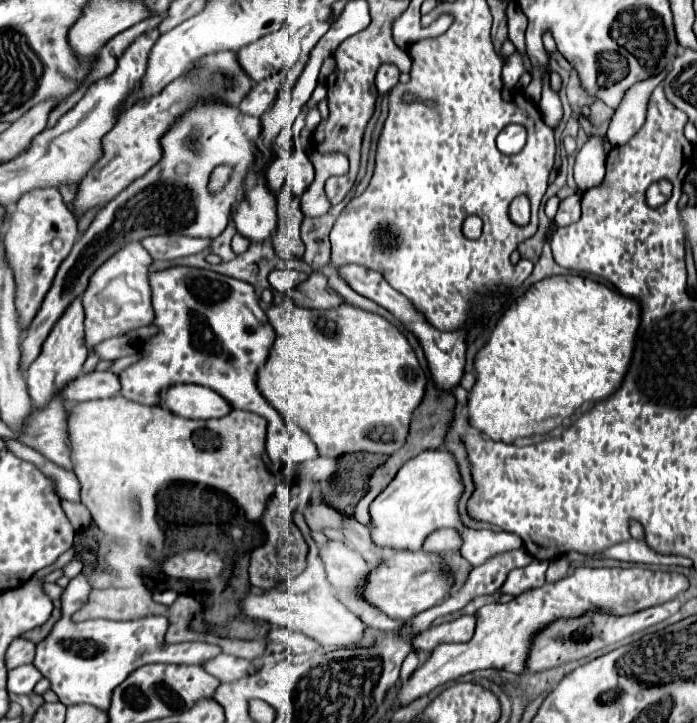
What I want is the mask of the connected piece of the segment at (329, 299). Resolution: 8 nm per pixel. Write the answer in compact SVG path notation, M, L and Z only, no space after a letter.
M313 272L300 286L290 292L290 298L300 308L330 309L340 306L342 299L327 290L326 277L318 272Z

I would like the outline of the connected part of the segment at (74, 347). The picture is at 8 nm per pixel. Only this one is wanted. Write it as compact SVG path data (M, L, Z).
M78 296L64 310L64 316L60 316L60 320L56 322L56 328L52 328L52 332L44 340L40 356L30 364L30 368L26 372L28 394L34 400L34 404L38 408L42 408L52 398L56 398L56 394L70 380L80 376L80 370L82 370L82 364L84 364L86 358L88 358L88 348L86 348L86 342L84 342L84 306L82 306L82 298Z

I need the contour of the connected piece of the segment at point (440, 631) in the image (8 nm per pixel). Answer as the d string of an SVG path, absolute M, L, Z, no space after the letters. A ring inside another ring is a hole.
M460 616L454 622L446 622L440 626L430 626L428 630L420 632L414 638L414 648L420 652L432 652L438 644L448 642L468 642L474 635L476 618L474 616Z

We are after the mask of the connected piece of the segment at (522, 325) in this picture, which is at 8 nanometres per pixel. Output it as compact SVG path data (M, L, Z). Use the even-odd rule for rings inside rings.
M566 274L566 276L550 276L550 278L544 278L544 280L536 282L536 284L532 284L522 296L518 296L502 312L502 316L496 322L496 328L492 330L490 340L474 356L476 382L474 382L472 390L468 392L468 422L470 422L470 426L480 430L482 434L490 436L492 440L502 440L502 442L508 442L508 444L514 442L516 438L530 438L530 436L550 438L552 430L560 428L562 422L566 418L570 418L576 412L576 408L580 408L584 402L588 402L588 400L592 400L592 402L604 400L612 392L616 392L616 388L620 388L622 378L624 378L624 374L628 370L628 364L630 364L630 356L632 356L634 336L636 336L636 330L638 330L638 324L640 324L640 306L636 304L636 300L630 300L630 298L618 294L618 292L612 292L604 284L594 282L590 278Z

